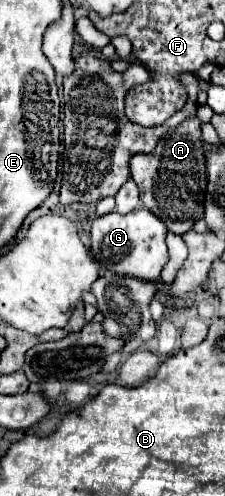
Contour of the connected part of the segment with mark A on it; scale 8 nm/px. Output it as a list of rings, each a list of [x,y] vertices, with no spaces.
[[[190,117],[178,127],[166,131],[152,153],[138,153],[130,159],[130,175],[140,189],[140,201],[158,219],[166,223],[172,233],[186,233],[204,215],[206,195],[206,155],[200,131],[200,119]]]

